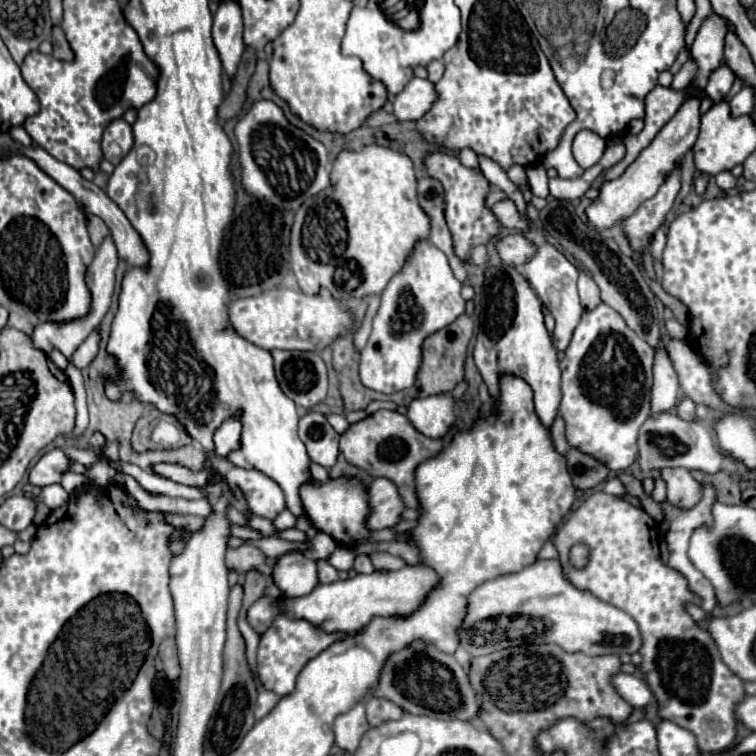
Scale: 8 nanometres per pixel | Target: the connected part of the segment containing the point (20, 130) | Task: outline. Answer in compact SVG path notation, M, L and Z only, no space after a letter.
M17 126L12 128L9 131L9 135L12 139L14 139L17 143L22 145L23 147L28 147L33 144L32 139L29 134L26 132L23 126Z

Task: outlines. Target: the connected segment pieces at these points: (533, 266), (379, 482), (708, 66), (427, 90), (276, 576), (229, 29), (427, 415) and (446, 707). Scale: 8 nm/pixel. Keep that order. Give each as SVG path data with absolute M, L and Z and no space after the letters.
M530 224L530 228L524 232L532 244L536 244L536 256L524 264L524 270L530 278L530 284L534 286L536 290L536 296L542 300L542 304L552 312L554 320L556 320L556 328L552 332L552 342L556 346L556 350L566 350L570 338L572 338L572 332L576 328L576 324L580 322L580 316L584 312L582 304L580 304L580 298L578 298L578 290L576 290L576 278L578 278L578 272L576 268L554 248L550 246L544 236L538 232L538 228L534 224Z
M376 478L368 492L372 506L372 514L366 522L368 528L370 530L394 528L402 520L402 512L406 510L394 482L390 482L388 478Z
M718 14L708 16L702 22L702 28L696 34L692 44L690 56L698 62L698 74L694 82L704 88L708 74L722 64L722 50L724 50L724 34L728 32L728 20Z
M412 78L408 86L394 98L394 116L402 120L418 120L422 118L430 106L436 102L438 92L430 80Z
M286 554L280 556L272 574L272 580L288 598L306 596L318 586L318 570L316 562L304 558L302 554Z
M220 2L220 8L214 14L212 38L218 50L222 68L228 74L230 82L234 82L234 74L238 70L238 64L244 52L242 16L240 16L240 6L236 2Z
M452 394L416 398L408 406L408 418L428 438L444 438L456 424L456 404L458 400Z
M410 642L402 650L390 654L380 670L378 684L370 690L370 696L390 698L390 702L402 706L406 714L438 720L458 718L464 722L472 722L480 714L478 698L464 668L452 654L444 654L434 644L426 642Z

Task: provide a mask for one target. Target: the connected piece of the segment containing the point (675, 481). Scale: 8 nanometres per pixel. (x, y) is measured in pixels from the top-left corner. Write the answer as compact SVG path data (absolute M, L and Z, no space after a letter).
M664 468L660 476L668 484L668 500L680 508L690 508L700 500L700 482L694 482L686 468Z

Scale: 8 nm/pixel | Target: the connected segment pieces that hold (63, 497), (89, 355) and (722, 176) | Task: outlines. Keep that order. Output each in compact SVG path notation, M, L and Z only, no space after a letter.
M50 484L50 486L44 486L42 488L42 502L50 508L50 510L56 510L58 506L66 504L68 502L68 492L60 486L60 484Z
M94 330L94 332L84 340L84 344L74 352L74 356L72 356L76 368L84 368L84 366L88 366L88 364L94 360L94 356L96 356L96 352L98 352L98 342L100 342L100 338L98 338L98 332Z
M720 172L720 174L716 174L716 184L718 184L720 190L728 192L728 190L734 190L738 182L736 182L736 178L730 172Z

